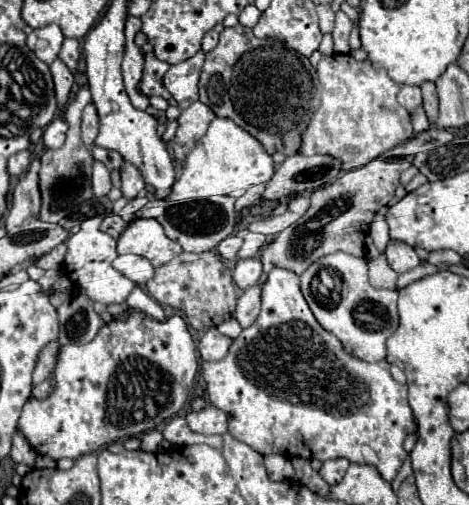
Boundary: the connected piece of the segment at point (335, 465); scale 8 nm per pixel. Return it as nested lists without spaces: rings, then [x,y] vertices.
[[[340,457],[340,459],[332,459],[332,461],[324,461],[322,469],[320,469],[320,477],[328,483],[328,485],[334,485],[334,483],[340,483],[346,469],[348,469],[350,461]]]

